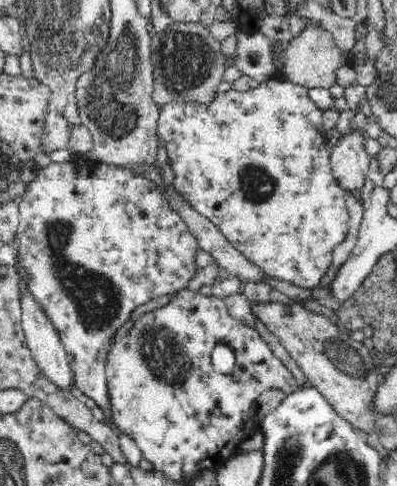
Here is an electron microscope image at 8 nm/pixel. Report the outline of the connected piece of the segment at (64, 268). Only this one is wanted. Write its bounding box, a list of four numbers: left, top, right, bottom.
[16,162,199,428]

